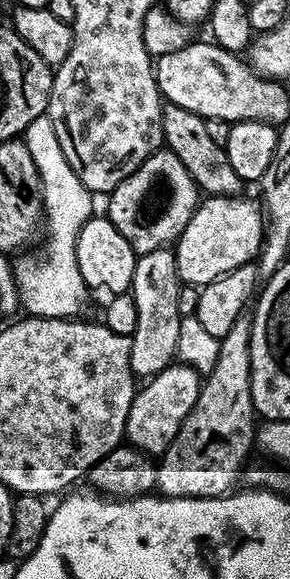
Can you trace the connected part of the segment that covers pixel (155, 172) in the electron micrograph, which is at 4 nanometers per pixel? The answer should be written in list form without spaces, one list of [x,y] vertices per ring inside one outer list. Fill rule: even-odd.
[[[161,150],[150,154],[134,174],[127,176],[107,197],[106,218],[116,227],[118,234],[130,242],[137,256],[150,254],[150,250],[169,247],[186,230],[202,193],[194,178],[182,166],[178,154]]]

